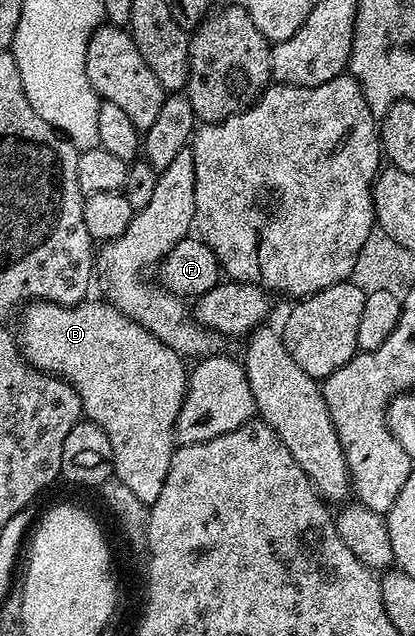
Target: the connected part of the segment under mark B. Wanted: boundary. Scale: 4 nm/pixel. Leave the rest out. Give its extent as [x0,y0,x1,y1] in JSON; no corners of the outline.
[16,301,188,505]

